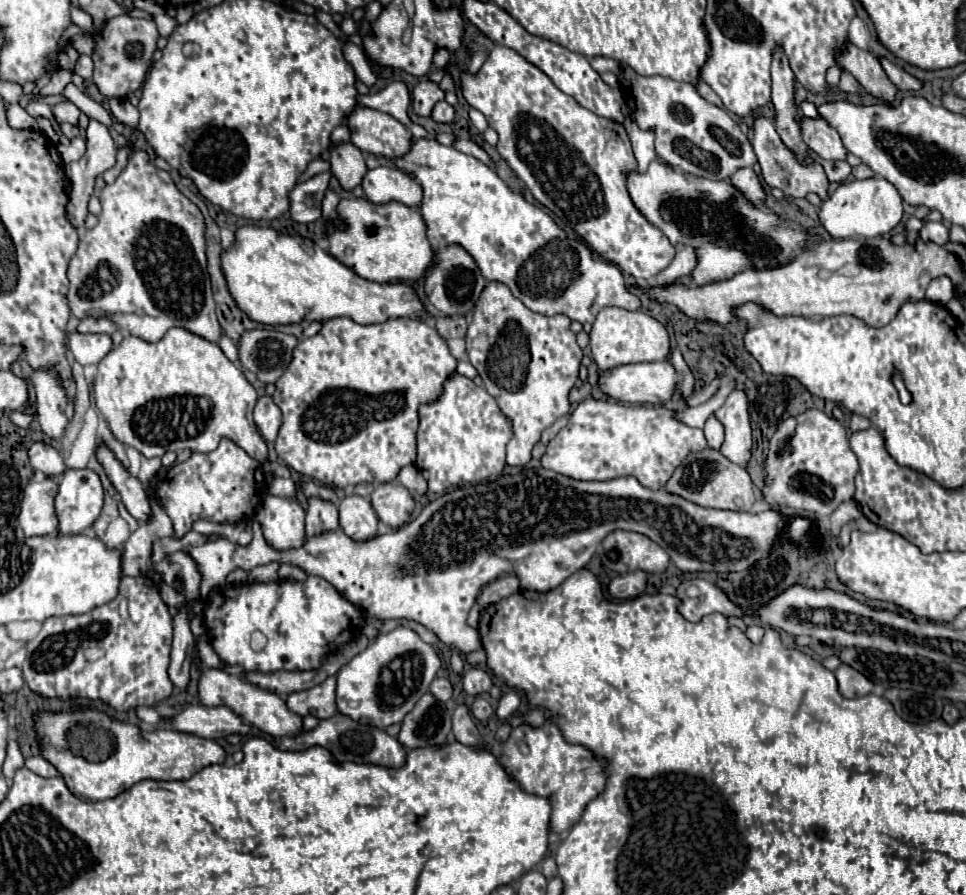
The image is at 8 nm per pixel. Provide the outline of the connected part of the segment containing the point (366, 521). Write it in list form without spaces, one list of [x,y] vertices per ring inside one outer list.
[[[348,495],[340,503],[340,527],[356,541],[366,541],[378,533],[378,517],[372,503],[360,495]]]

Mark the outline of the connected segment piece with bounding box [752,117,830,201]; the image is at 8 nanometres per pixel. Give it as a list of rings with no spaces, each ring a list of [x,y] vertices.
[[[756,117],[754,119],[754,127],[752,127],[752,147],[754,147],[754,153],[758,157],[758,163],[762,167],[762,177],[764,181],[774,189],[774,187],[780,187],[784,191],[786,197],[806,197],[808,193],[816,193],[820,195],[822,201],[826,201],[828,197],[828,177],[822,169],[822,165],[818,161],[812,161],[812,163],[800,163],[798,157],[782,143],[780,135],[776,133],[776,127],[770,119],[766,117]]]

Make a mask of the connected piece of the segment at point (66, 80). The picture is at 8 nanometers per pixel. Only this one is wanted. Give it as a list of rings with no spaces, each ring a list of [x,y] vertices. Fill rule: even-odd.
[[[59,69],[51,77],[50,84],[43,87],[40,92],[42,95],[60,95],[70,82],[72,82],[72,72]]]

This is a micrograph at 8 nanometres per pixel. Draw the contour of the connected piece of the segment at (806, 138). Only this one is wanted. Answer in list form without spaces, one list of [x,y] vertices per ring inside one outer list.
[[[802,117],[800,119],[800,129],[802,129],[802,141],[814,149],[820,159],[846,159],[846,147],[842,145],[842,139],[838,137],[836,129],[830,129],[826,121]]]

